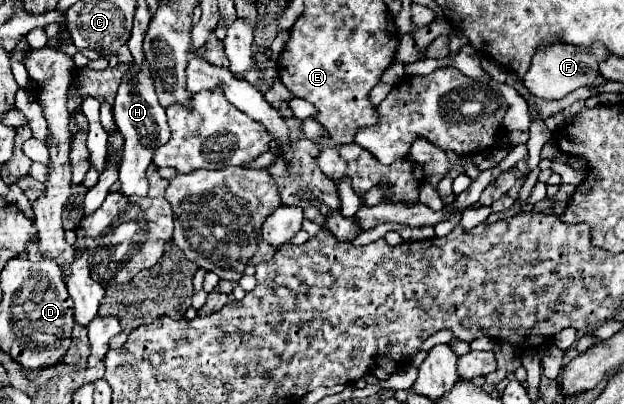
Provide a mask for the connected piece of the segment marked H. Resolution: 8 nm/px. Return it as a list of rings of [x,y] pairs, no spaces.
[[[147,58],[143,60],[143,66],[135,70],[135,62],[129,64],[127,78],[119,84],[115,102],[113,102],[113,116],[119,132],[125,138],[123,146],[123,158],[119,164],[119,182],[121,182],[121,192],[125,196],[147,196],[147,178],[145,172],[153,160],[153,152],[169,140],[169,124],[165,116],[165,108],[157,102],[155,94],[155,82],[151,78],[151,70],[147,66]]]

